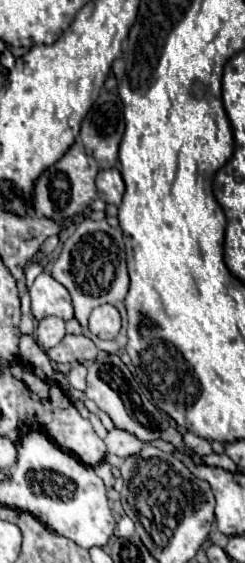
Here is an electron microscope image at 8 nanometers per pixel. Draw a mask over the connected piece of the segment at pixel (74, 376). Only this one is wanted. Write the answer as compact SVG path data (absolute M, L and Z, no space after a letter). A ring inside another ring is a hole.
M73 365L69 371L67 371L67 381L73 389L79 389L79 391L85 391L85 375L87 375L87 367L83 365Z

